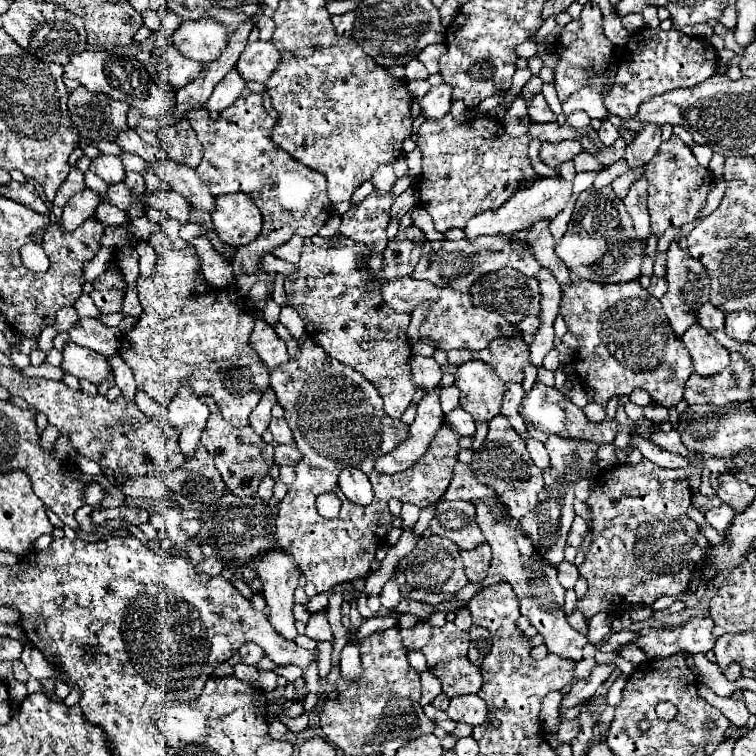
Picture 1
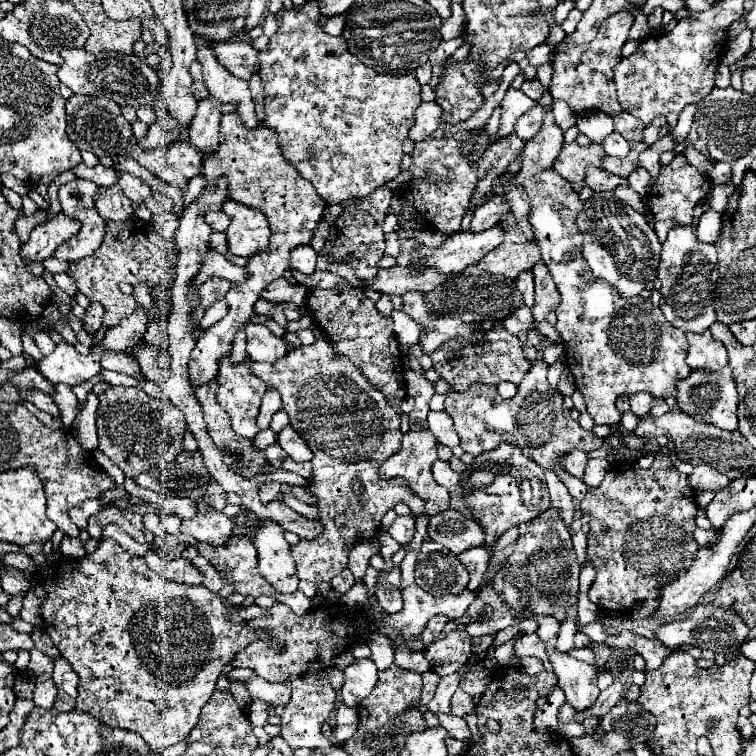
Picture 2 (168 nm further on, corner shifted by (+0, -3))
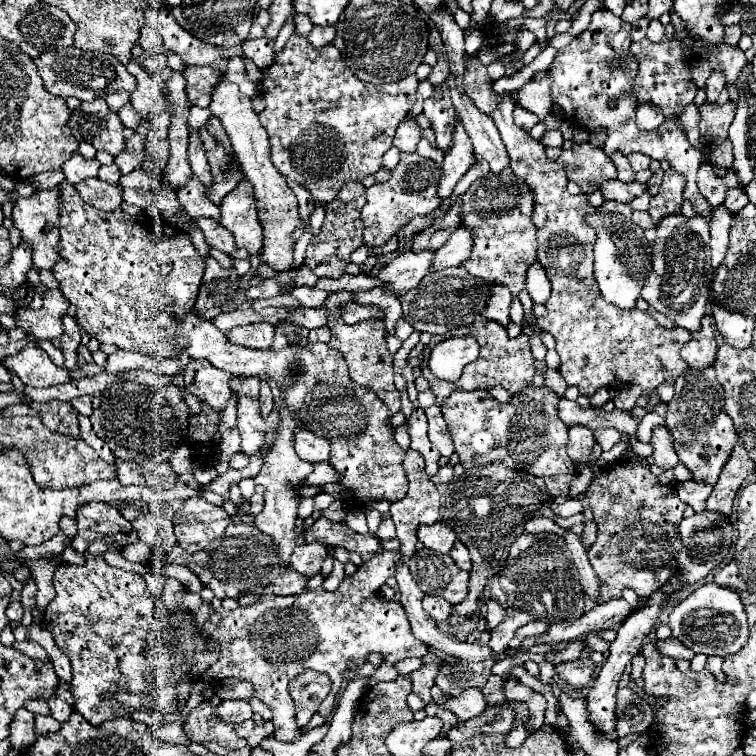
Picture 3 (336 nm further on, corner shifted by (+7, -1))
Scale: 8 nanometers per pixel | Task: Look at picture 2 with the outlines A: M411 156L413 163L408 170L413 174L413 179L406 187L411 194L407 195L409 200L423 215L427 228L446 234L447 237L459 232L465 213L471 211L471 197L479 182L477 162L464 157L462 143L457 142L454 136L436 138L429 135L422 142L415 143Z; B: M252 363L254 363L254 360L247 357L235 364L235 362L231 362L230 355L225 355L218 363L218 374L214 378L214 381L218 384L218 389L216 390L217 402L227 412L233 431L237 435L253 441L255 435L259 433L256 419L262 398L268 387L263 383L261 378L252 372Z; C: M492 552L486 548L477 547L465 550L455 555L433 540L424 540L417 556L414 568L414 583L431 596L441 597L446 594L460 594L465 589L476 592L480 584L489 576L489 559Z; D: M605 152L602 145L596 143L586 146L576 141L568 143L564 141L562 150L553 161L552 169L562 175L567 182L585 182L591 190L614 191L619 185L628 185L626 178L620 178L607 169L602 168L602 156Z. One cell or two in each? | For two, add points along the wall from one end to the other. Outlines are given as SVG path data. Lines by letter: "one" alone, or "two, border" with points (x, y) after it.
A: one
B: one
C: two, border (458, 555), (458, 560), (469, 575), (467, 588)
D: two, border (600, 166), (590, 164), (585, 169), (583, 180)

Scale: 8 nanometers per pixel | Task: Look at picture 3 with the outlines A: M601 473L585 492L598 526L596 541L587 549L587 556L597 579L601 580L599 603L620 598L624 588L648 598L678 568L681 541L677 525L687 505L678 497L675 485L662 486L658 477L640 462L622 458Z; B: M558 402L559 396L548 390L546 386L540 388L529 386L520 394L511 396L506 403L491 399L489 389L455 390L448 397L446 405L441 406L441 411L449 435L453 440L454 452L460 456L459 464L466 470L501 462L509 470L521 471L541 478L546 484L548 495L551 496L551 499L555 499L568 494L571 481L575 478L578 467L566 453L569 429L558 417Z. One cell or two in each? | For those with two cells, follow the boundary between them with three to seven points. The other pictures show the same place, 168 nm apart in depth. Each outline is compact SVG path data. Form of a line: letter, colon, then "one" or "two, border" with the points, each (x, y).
A: one
B: one

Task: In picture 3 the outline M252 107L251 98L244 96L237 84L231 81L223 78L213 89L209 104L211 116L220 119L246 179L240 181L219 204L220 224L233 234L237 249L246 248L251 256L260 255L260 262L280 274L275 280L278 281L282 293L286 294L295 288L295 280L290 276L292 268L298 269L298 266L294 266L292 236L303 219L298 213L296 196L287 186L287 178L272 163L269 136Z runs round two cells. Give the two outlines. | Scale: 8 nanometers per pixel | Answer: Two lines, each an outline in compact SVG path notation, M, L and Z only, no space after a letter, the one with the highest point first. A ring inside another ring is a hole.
M221 79L217 86L213 89L211 104L209 104L211 116L215 116L220 119L220 123L227 132L230 143L232 145L233 153L235 153L240 165L242 166L242 171L244 171L245 179L250 181L253 186L253 196L256 204L256 211L260 223L263 227L263 248L260 253L260 262L266 266L270 266L272 270L276 270L280 276L275 280L278 281L279 287L282 289L282 293L286 294L295 288L295 280L292 280L290 276L290 271L292 268L298 269L298 266L294 266L294 230L302 224L302 218L298 210L298 201L296 201L296 196L294 192L287 186L287 178L281 174L281 172L276 169L276 166L272 163L270 147L269 147L269 136L262 126L259 115L252 109L251 98L244 96L239 90L237 84L227 81L226 79Z
M240 181L232 192L224 196L219 208L220 224L233 234L236 248L246 248L251 256L259 256L264 235L256 211L252 183Z

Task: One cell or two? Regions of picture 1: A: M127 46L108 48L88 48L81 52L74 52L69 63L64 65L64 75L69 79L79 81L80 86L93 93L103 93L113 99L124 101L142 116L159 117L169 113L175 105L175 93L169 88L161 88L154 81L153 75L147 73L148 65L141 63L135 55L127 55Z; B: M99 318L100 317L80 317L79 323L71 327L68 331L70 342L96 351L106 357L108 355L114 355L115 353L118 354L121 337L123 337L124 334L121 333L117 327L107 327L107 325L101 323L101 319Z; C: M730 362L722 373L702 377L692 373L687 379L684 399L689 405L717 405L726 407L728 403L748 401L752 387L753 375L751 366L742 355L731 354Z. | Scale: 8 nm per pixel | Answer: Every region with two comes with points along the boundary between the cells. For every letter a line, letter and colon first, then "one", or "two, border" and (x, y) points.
A: one
B: one
C: one

